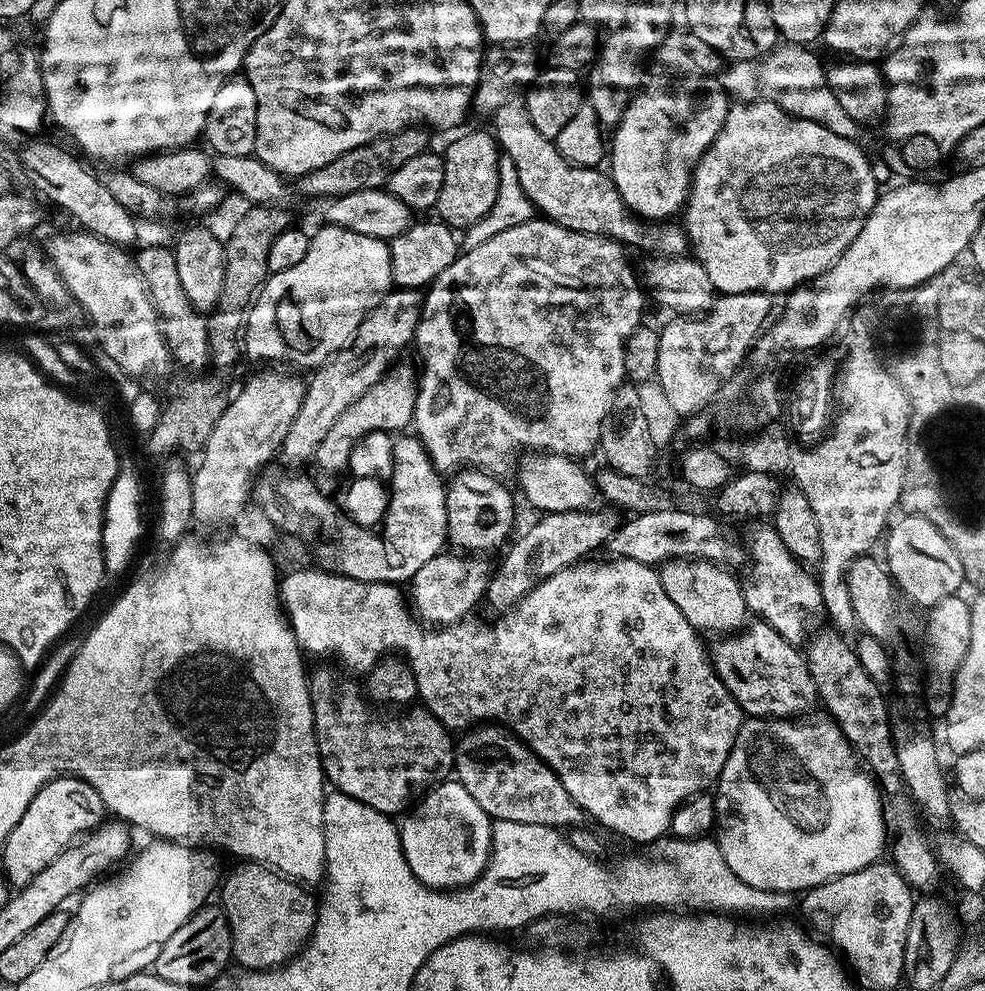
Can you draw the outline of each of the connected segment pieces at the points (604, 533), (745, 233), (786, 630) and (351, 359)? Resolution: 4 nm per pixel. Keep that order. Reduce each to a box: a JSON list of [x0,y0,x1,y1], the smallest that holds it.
[[487,511,618,610],[682,100,878,294],[742,527,825,646],[282,290,422,464]]

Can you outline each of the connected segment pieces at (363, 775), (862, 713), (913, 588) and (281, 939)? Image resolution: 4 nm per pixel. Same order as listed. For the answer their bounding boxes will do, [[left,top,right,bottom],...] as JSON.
[[310,668,454,814],[806,628,905,793],[883,514,966,610],[219,862,318,970]]

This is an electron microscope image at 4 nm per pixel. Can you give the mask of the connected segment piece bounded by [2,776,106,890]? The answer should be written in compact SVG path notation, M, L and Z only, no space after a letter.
M59 776L34 794L26 814L10 830L2 846L4 852L4 872L9 885L19 890L27 886L35 876L42 874L54 858L58 858L77 838L97 829L105 823L106 809L98 790L77 776Z

